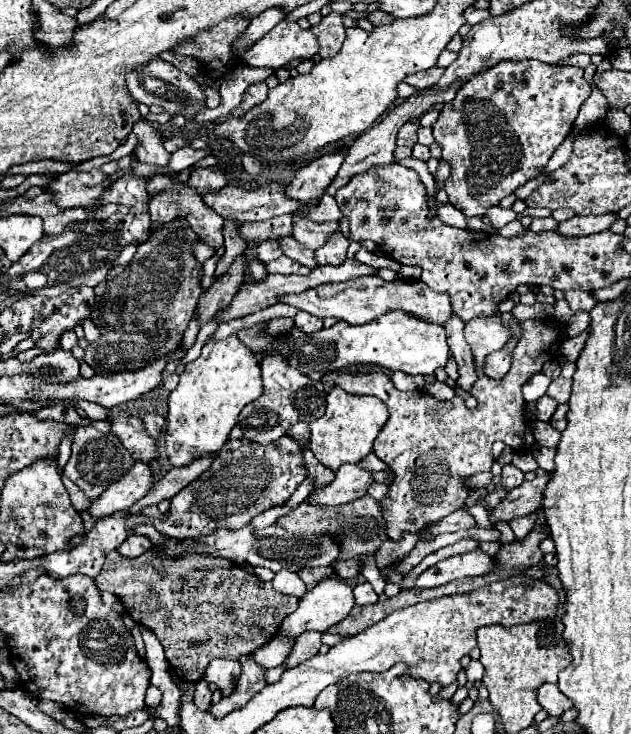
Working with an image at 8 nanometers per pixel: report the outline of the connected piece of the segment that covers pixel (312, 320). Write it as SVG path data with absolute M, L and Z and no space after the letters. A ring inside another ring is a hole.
M299 311L293 321L295 321L295 325L297 325L301 331L305 331L307 335L309 335L309 333L315 333L315 331L319 331L319 329L323 329L323 319L313 317L313 315L305 313L305 311Z

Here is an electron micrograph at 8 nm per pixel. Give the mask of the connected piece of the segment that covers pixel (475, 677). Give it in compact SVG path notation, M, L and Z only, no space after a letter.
M471 660L469 667L467 667L467 681L475 683L475 681L481 681L483 677L483 665L479 660Z

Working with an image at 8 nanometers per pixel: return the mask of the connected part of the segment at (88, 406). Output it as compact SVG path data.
M75 401L73 405L81 405L83 411L87 413L87 419L89 421L101 421L105 415L107 415L107 409L95 405L95 403L87 403L87 401Z

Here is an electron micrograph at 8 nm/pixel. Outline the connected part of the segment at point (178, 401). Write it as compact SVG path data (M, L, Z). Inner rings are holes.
M235 337L223 341L209 339L201 357L187 363L177 389L171 391L165 427L165 453L173 467L183 467L199 457L219 452L237 425L241 409L261 395L261 369L257 359Z

